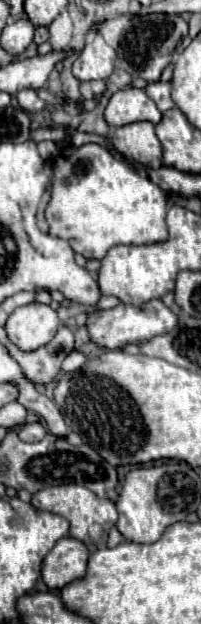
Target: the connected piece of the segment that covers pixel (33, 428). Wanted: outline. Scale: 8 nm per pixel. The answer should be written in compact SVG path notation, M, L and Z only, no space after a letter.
M30 423L30 425L24 425L20 431L18 431L18 437L26 443L34 443L34 441L40 441L42 437L46 435L46 427L42 423Z

